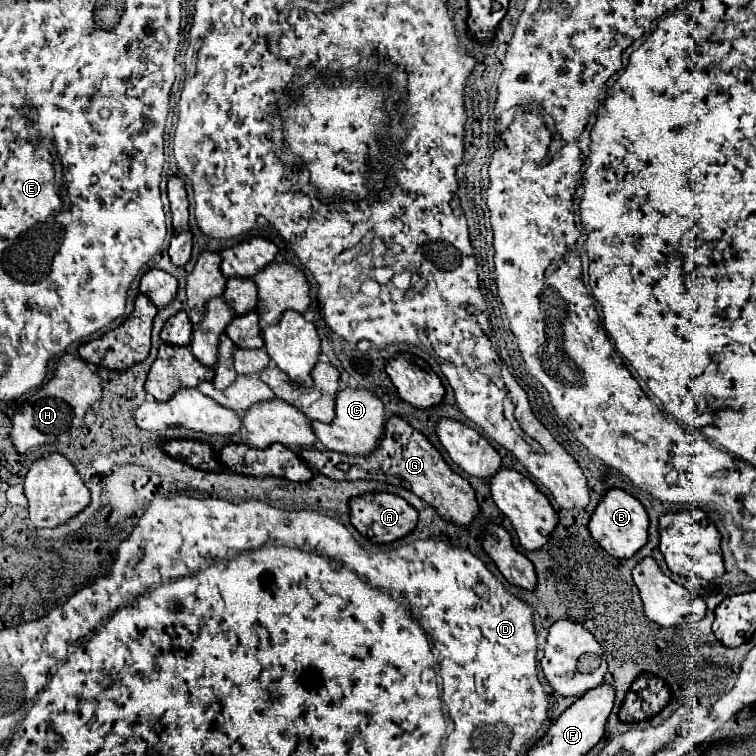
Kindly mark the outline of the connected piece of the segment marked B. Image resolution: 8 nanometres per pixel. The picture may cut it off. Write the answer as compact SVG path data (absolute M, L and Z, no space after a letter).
M612 488L594 510L588 530L592 538L614 558L630 558L648 542L648 514L634 496L620 488Z

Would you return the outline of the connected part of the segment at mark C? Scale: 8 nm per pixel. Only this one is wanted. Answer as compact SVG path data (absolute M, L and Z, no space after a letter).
M344 388L336 396L336 416L330 424L310 422L316 438L324 448L336 450L342 454L370 454L376 450L378 440L384 432L384 406L382 400L364 388Z

